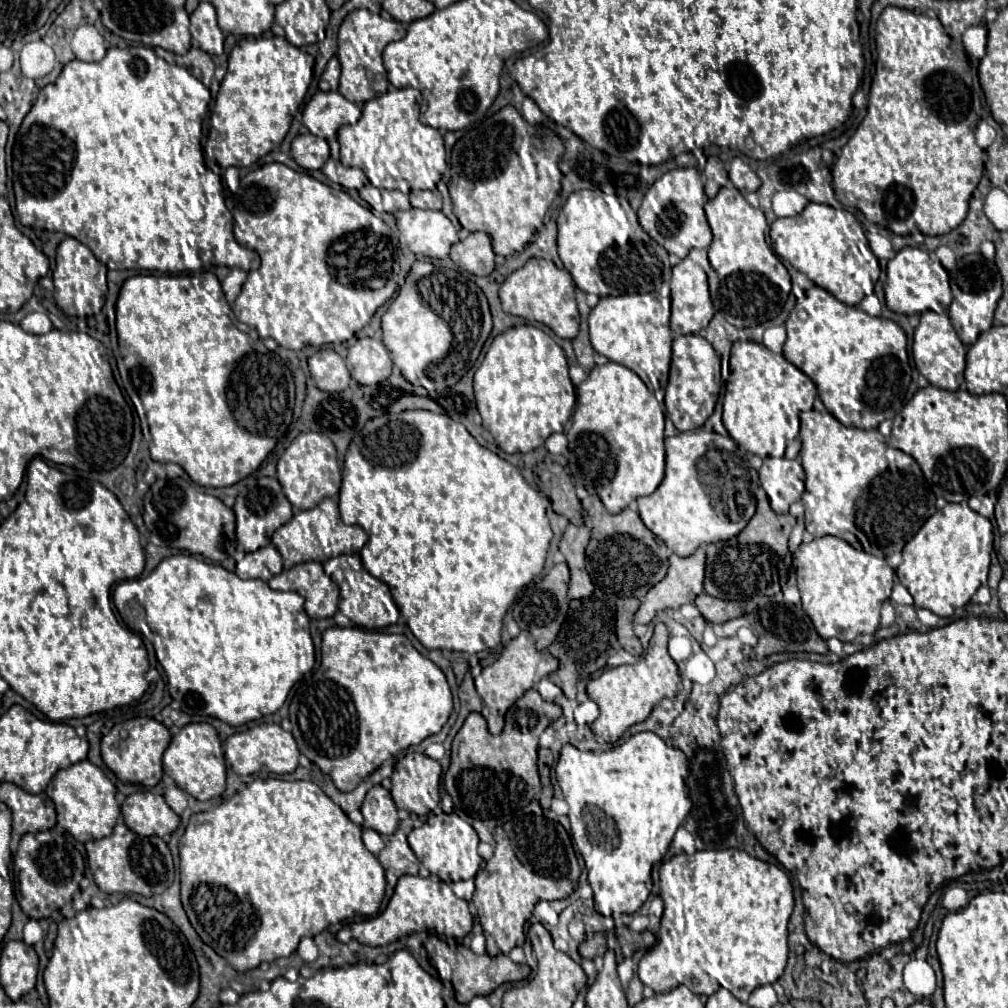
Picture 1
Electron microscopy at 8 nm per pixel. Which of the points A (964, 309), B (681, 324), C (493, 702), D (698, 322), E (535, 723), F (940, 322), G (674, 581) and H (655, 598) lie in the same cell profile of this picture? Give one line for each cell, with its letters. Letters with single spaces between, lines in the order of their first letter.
A
B D
C
E
F
G H

